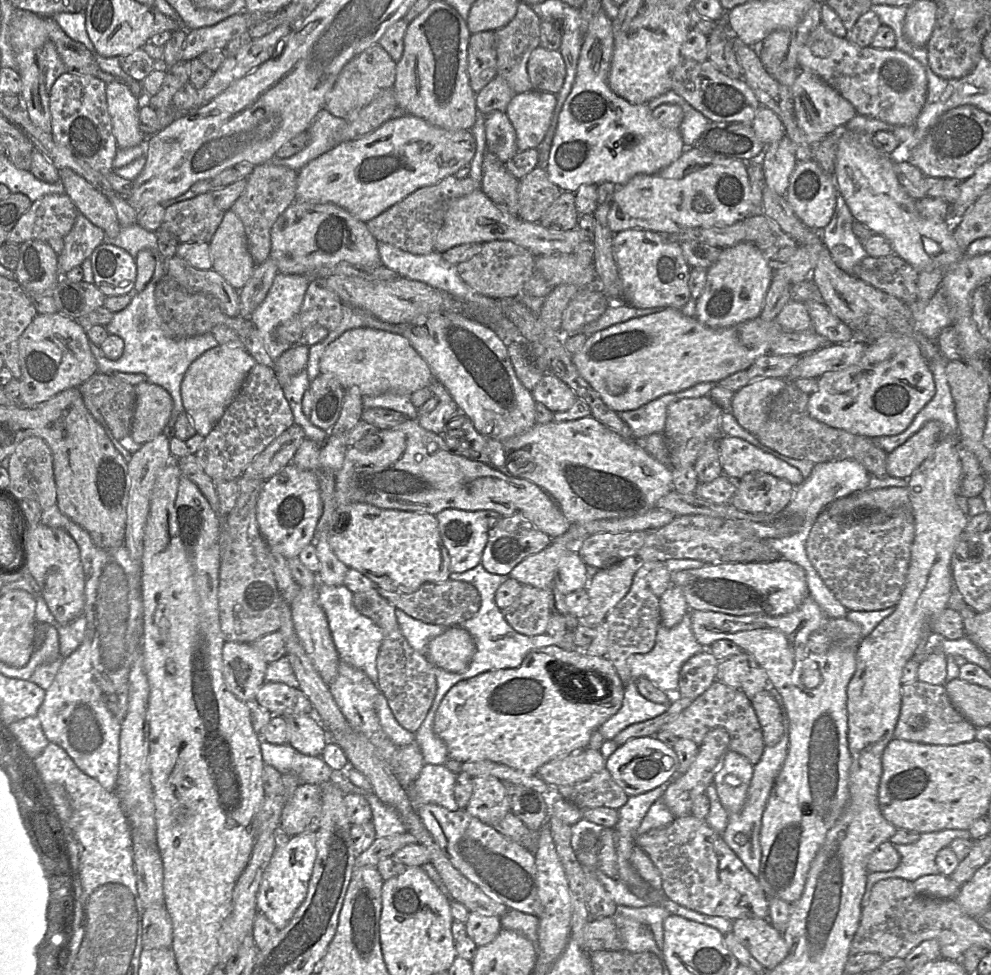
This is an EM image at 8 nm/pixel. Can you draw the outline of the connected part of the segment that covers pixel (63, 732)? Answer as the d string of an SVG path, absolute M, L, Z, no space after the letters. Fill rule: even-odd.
M57 504L51 506L48 509L42 511L41 523L49 527L62 528L69 533L69 535L76 542L79 551L80 559L83 567L85 578L85 607L84 614L86 617L87 625L85 635L80 646L68 657L63 658L60 669L58 670L51 686L48 688L45 694L44 701L40 706L37 717L41 722L42 729L47 739L62 747L70 758L74 761L77 767L86 775L97 780L100 785L109 792L116 790L117 778L119 772L119 757L120 757L120 731L121 720L118 720L116 716L106 707L103 701L104 694L116 694L118 690L125 684L128 684L129 673L133 664L133 661L138 653L139 647L143 639L143 606L140 592L140 565L135 563L129 556L129 552L125 545L113 549L103 549L94 544L90 534L81 526L70 520L65 516L58 508Z

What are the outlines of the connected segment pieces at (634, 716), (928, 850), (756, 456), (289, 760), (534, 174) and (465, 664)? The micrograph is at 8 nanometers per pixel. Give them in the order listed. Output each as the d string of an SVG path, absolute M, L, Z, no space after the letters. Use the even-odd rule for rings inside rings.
M631 678L625 687L621 708L600 726L600 732L605 740L611 740L628 726L663 714L671 703L670 701L666 704L660 704L647 700L640 692L637 693L636 683Z
M944 829L921 833L920 838L911 844L894 844L900 854L900 863L891 871L868 872L862 908L868 904L874 884L880 880L903 878L914 881L924 875L940 874L935 863L936 855L956 838L972 839L972 836L969 830Z
M722 437L718 450L723 474L734 482L750 473L767 473L795 487L805 479L797 468L740 438Z
M261 740L260 749L264 764L274 767L281 774L295 774L303 783L322 784L330 781L332 769L322 756L308 756L289 743L271 744Z
M537 166L519 180L518 217L538 222L561 193L562 190L549 180L547 171Z
M451 627L429 642L425 655L433 666L461 673L469 667L475 649L474 639L467 630Z

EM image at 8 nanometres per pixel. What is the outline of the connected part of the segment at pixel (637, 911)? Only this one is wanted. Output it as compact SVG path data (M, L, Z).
M617 905L616 913L647 924L654 935L657 946L663 950L664 920L671 914L664 906L647 905L643 907L629 907Z

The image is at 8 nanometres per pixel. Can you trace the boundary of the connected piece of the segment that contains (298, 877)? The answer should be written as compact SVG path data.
M316 832L302 833L281 841L279 838L264 871L256 897L258 911L263 913L278 930L283 929L289 923L304 901L316 856Z

